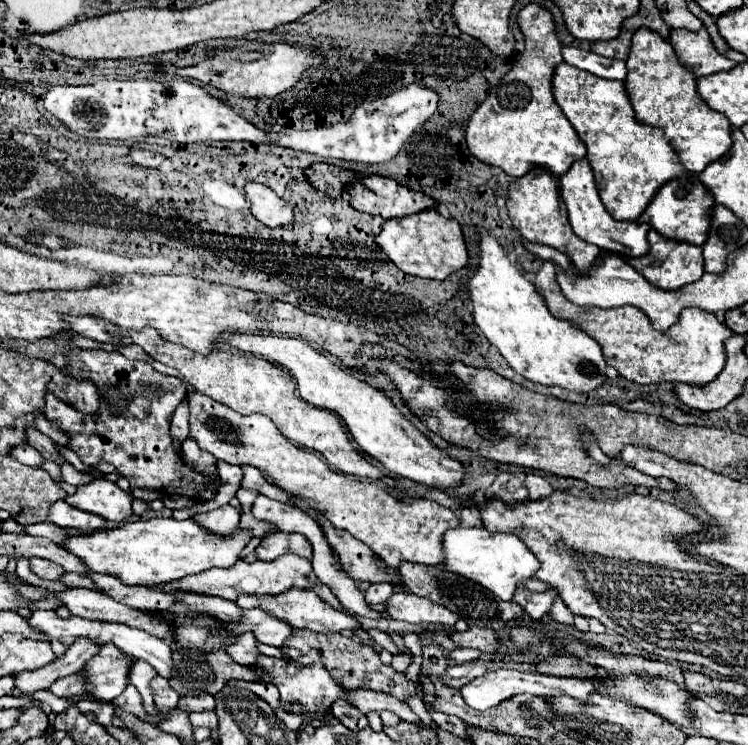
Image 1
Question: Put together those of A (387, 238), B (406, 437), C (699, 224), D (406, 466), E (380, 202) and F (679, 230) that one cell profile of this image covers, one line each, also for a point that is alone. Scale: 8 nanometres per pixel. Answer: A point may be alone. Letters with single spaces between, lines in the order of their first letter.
A
B D
C F
E

